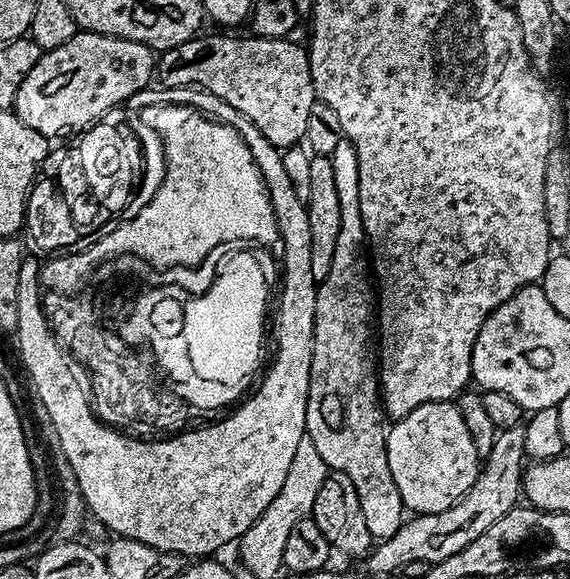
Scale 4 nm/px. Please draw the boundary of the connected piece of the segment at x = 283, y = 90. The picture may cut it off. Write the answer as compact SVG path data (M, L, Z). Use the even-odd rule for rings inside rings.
M205 34L197 35L195 38L186 41L185 44L178 44L175 48L167 49L163 53L164 56L158 60L158 76L165 88L187 88L189 86L199 86L205 88L207 92L218 94L218 98L222 98L226 102L230 102L230 106L234 106L234 110L238 110L246 118L250 118L254 122L254 126L258 126L258 130L269 142L276 145L281 150L287 150L291 144L296 144L301 139L302 141L308 134L308 123L312 117L312 110L317 103L316 88L312 84L312 75L308 69L308 54L303 47L300 48L296 44L291 44L291 39L288 38L269 38L267 36L257 36L249 34L249 36L204 36Z

